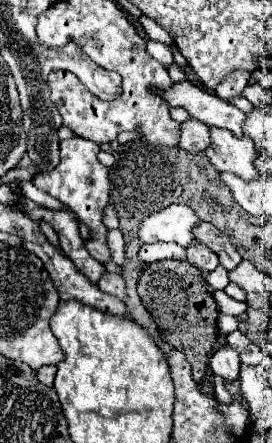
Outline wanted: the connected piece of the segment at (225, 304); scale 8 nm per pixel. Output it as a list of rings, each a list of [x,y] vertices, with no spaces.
[[[206,270],[202,272],[202,282],[204,282],[206,290],[208,290],[208,292],[214,296],[214,300],[218,302],[218,310],[224,312],[224,314],[232,314],[232,316],[244,314],[244,312],[248,310],[248,304],[246,304],[246,302],[236,302],[234,298],[230,298],[228,294],[224,294],[224,290],[212,288],[210,282],[208,282],[208,274],[210,274],[210,272],[206,272]]]

